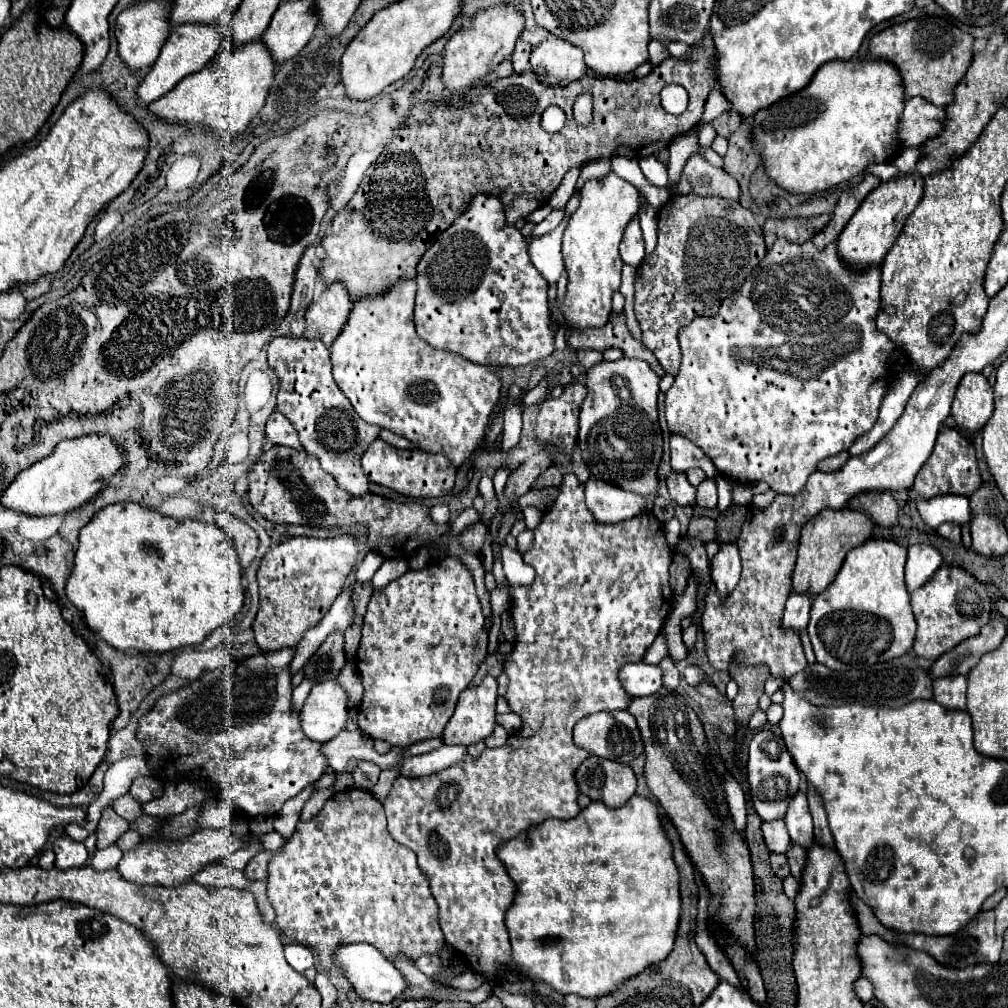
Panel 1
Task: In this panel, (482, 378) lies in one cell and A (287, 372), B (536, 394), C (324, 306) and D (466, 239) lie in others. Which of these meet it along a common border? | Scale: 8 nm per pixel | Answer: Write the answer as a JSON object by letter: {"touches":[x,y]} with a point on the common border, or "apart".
{"A":{"touches":[347,397]},"B":"apart","C":{"touches":[343,325]},"D":{"touches":[439,348]}}

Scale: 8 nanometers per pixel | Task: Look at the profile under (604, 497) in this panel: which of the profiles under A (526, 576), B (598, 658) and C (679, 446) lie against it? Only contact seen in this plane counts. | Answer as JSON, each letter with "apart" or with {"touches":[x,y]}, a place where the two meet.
{"A":"apart","B":{"touches":[607,523]},"C":"apart"}

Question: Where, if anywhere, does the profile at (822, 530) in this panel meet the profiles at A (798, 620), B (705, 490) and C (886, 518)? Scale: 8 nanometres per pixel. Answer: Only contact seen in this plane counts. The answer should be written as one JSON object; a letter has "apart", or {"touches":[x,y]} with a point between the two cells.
{"A":{"touches":[803,592]},"B":"apart","C":{"touches":[863,513]}}

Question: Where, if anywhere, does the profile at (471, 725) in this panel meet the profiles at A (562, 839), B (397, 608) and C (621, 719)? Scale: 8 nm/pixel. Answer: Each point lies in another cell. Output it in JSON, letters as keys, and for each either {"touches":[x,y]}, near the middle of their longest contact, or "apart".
{"A":"apart","B":{"touches":[454,710]},"C":"apart"}

